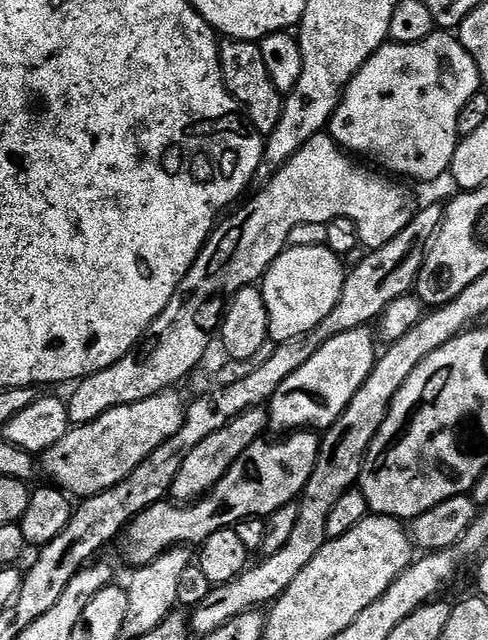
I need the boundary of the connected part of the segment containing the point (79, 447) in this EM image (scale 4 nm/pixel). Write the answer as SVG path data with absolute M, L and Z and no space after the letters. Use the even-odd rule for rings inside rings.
M175 388L162 390L152 398L128 406L115 406L83 426L72 425L71 431L61 436L53 448L43 451L42 473L44 470L54 485L79 500L113 488L128 478L133 468L137 468L137 464L141 464L162 442L179 431L185 415L185 401L179 392Z

